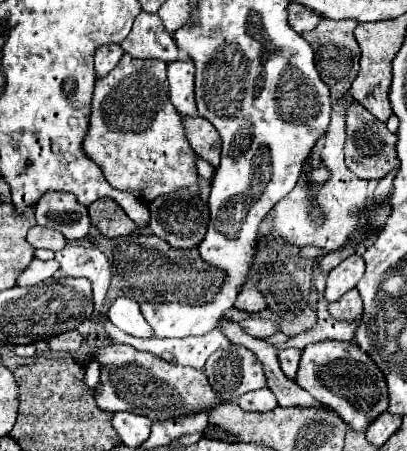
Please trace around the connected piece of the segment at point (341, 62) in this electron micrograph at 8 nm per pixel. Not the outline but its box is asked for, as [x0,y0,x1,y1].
[302,19,360,101]

